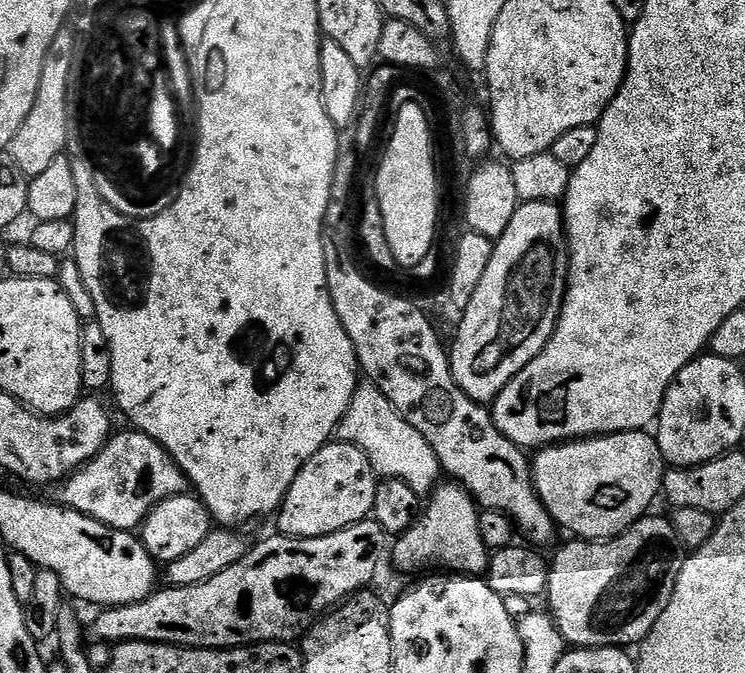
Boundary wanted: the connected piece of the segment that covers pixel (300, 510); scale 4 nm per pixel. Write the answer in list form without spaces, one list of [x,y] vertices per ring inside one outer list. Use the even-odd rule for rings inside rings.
[[[329,442],[325,444],[302,470],[290,486],[275,517],[279,535],[294,538],[322,538],[338,530],[346,530],[369,519],[374,506],[378,477],[370,466],[370,458],[353,444]]]

